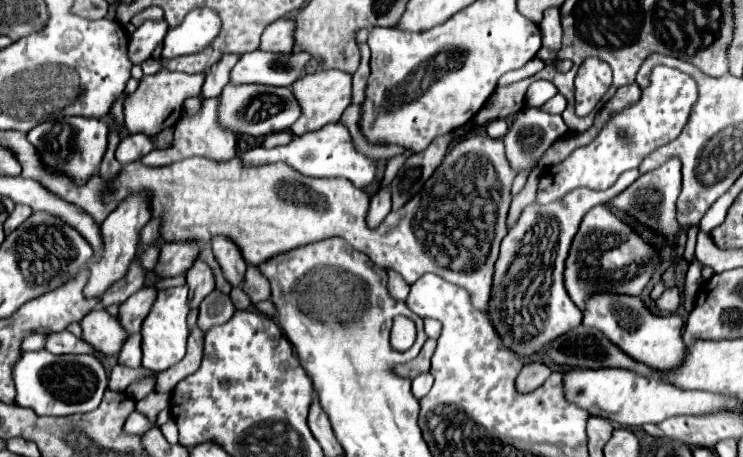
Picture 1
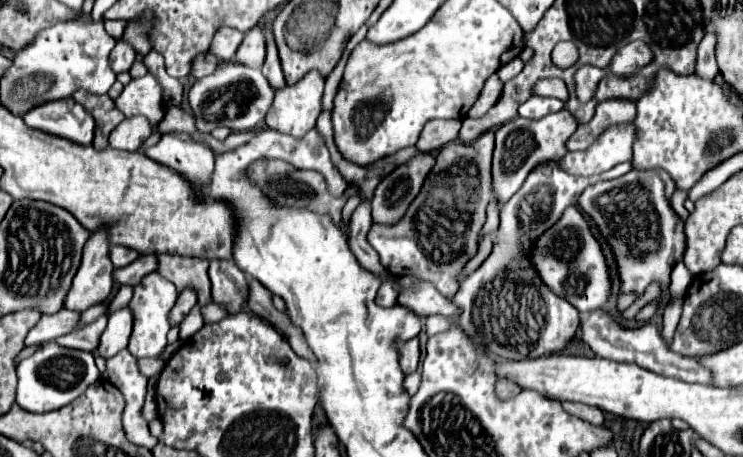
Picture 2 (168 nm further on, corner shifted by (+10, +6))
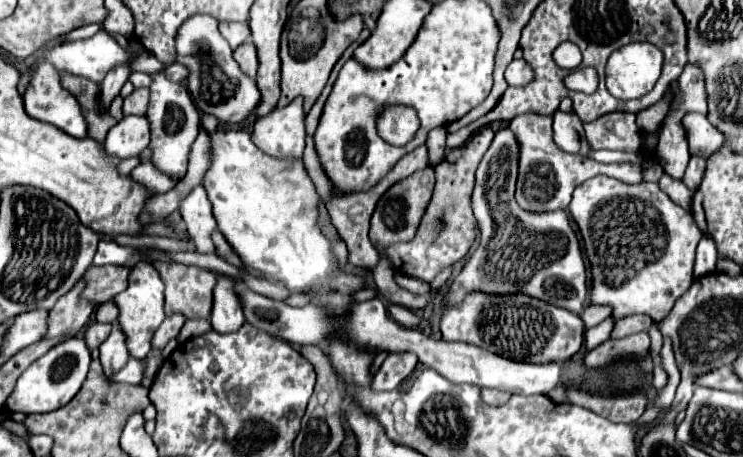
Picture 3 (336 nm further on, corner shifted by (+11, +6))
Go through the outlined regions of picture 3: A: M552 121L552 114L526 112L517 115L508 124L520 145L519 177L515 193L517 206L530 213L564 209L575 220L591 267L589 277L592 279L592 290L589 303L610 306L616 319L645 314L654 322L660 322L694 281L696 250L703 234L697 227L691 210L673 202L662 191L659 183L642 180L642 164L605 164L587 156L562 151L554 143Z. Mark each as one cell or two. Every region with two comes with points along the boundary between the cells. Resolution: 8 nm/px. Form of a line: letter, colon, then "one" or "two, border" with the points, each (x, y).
A: two, border (642, 180), (629, 183), (613, 176), (596, 174), (574, 189), (567, 210)

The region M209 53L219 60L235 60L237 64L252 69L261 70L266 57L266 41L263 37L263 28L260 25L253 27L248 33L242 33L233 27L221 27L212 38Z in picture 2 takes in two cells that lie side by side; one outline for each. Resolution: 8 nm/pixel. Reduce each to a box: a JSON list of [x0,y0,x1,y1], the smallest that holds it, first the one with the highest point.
[[235,25,266,70],[209,27,245,60]]

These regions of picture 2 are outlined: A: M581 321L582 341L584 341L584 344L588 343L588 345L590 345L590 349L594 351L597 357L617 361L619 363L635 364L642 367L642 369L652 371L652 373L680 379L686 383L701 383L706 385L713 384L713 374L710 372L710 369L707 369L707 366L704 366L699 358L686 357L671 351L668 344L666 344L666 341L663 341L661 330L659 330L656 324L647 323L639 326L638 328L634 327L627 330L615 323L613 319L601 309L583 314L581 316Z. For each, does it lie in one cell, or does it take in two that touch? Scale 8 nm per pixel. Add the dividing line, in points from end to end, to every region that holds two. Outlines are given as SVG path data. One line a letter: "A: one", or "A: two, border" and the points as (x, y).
A: one

